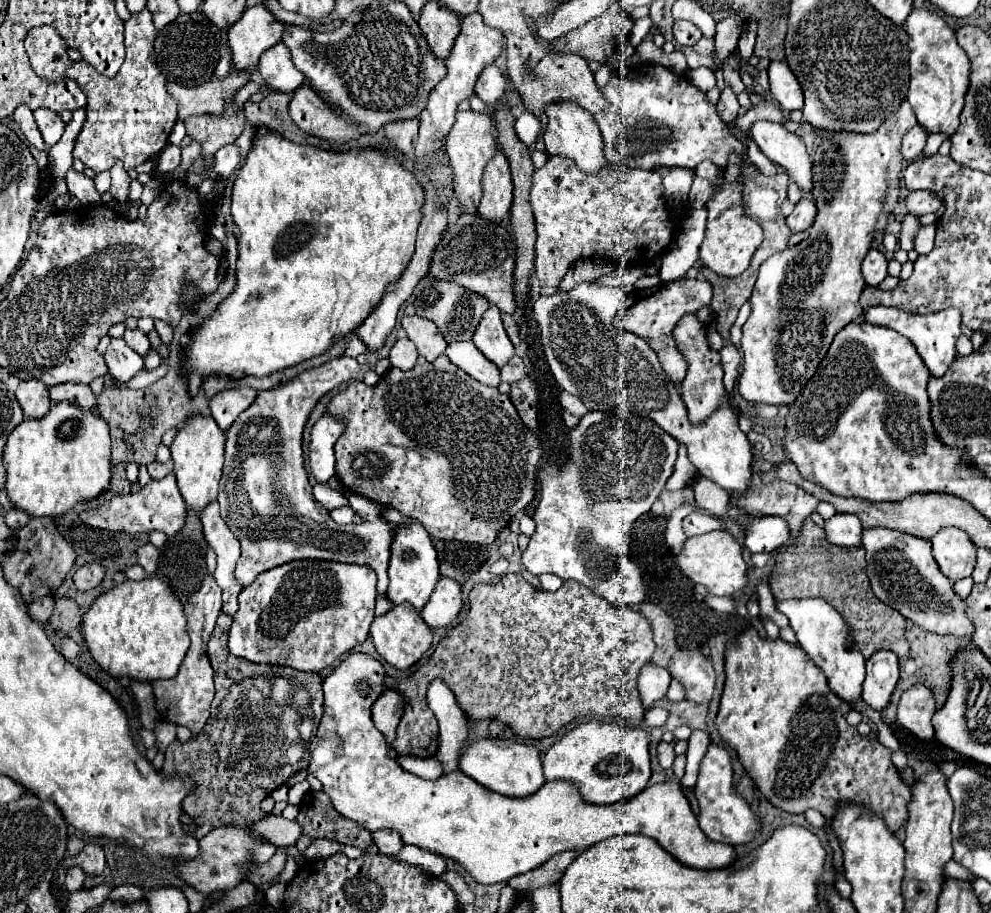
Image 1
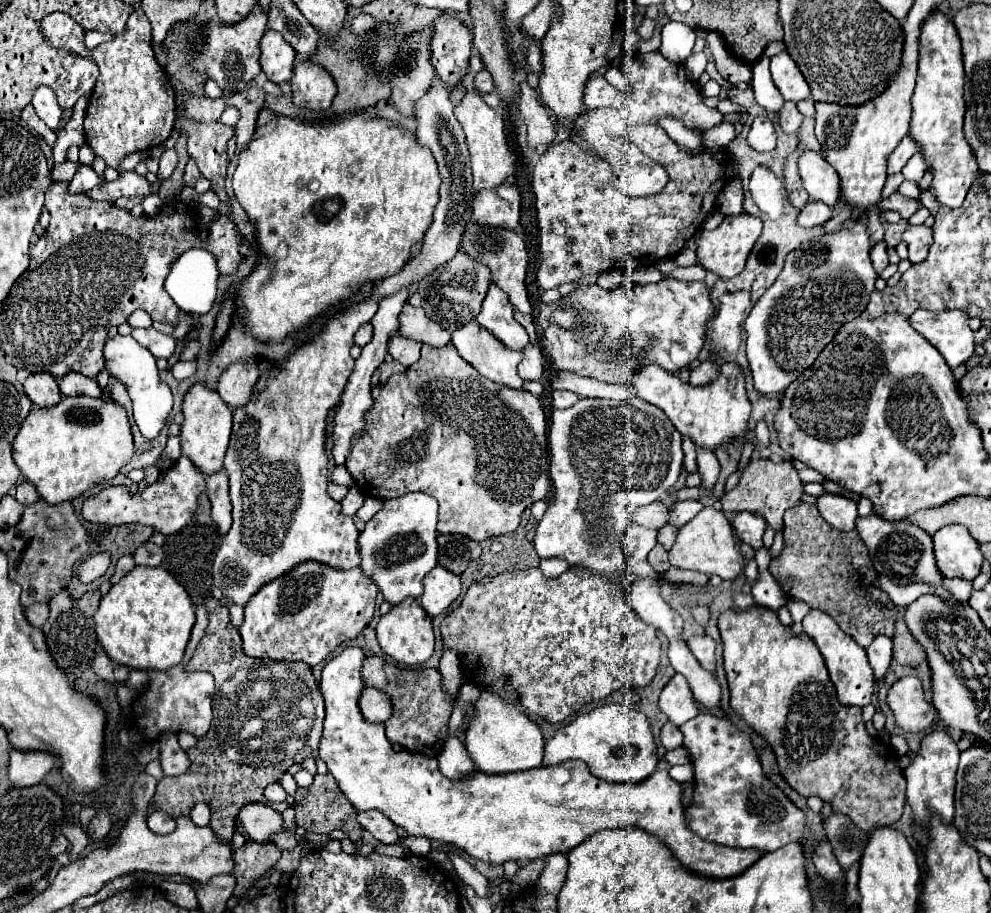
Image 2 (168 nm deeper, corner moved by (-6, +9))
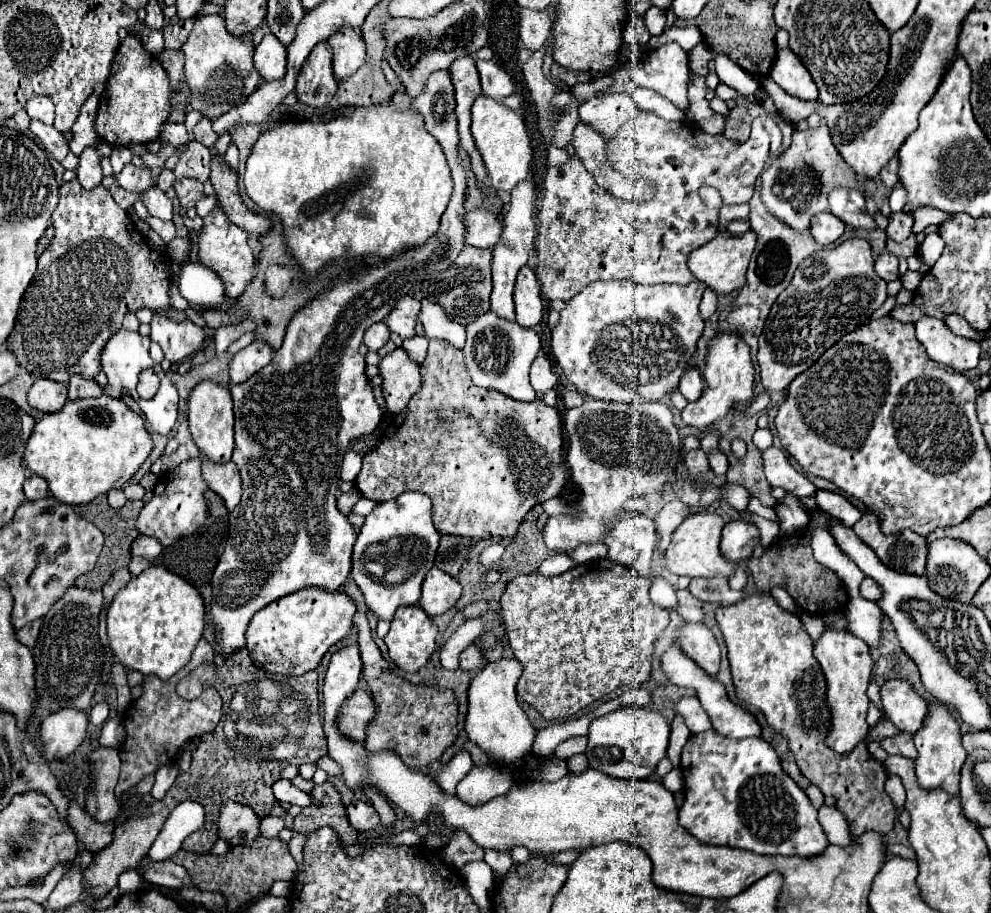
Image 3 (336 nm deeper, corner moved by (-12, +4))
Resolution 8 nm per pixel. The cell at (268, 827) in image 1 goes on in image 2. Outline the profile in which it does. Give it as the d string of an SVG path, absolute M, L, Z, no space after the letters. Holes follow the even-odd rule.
M251 802L245 804L237 814L237 832L241 832L249 842L267 842L273 832L283 830L283 818L267 804Z

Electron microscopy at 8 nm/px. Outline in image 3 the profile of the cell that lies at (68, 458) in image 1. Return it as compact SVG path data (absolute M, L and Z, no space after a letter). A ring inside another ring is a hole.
M101 395L97 399L67 401L61 411L47 413L41 421L37 421L27 441L23 463L31 473L43 477L49 483L49 491L59 503L83 505L99 495L109 493L111 489L123 489L135 471L145 463L153 449L153 441L143 423L143 417L131 411L121 399Z

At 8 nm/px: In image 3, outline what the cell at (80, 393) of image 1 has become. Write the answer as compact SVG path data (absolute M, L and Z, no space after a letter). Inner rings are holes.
M79 375L71 377L69 381L69 399L85 399L85 397L99 397L103 395L103 389L95 381L87 381Z

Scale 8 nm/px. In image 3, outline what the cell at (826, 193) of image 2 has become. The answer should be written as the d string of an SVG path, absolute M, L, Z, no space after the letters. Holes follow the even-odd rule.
M835 187L831 189L829 197L829 209L835 217L839 217L845 225L851 227L865 227L875 229L875 219L865 209L865 199L861 191L847 189L847 187Z

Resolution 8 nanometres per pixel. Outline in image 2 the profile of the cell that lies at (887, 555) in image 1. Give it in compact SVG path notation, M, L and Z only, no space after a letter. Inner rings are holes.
M869 514L865 518L857 518L855 528L865 542L869 550L869 558L873 562L873 568L879 574L885 574L891 578L895 584L909 584L909 582L927 582L937 588L937 596L945 602L955 602L943 588L941 588L941 574L937 572L935 566L935 556L933 556L933 542L931 536L921 530L919 526L911 524L909 520L901 522L883 522L879 516Z

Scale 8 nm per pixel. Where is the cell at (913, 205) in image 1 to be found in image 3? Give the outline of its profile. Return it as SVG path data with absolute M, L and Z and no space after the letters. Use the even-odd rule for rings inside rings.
M899 211L899 213L891 213L889 217L889 227L887 227L887 235L901 243L905 241L909 235L911 235L911 229L913 229L913 215L905 213L905 211Z

